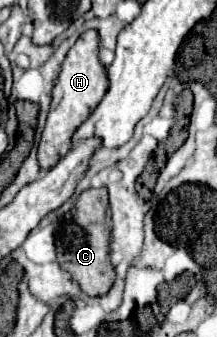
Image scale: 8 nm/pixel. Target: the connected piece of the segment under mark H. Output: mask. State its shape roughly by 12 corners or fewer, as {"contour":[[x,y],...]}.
{"contour":[[87,29],[53,85],[41,169],[69,153],[71,135],[109,87],[99,35]]}

